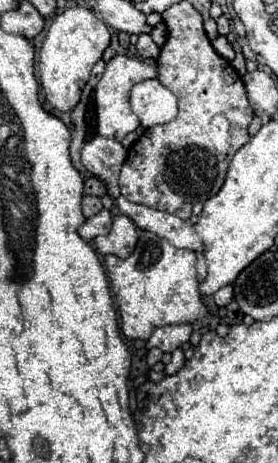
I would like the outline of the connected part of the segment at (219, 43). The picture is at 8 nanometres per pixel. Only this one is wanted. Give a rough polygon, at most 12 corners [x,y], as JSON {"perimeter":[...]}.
{"perimeter":[[217,36],[213,48],[225,58],[235,60],[235,50],[227,36]]}

